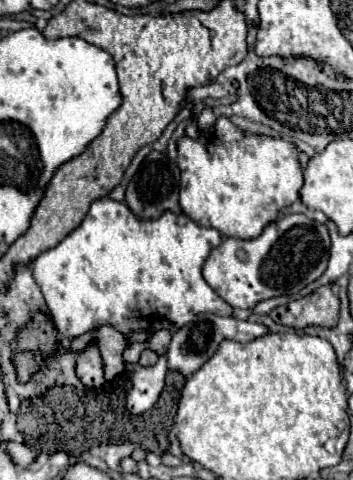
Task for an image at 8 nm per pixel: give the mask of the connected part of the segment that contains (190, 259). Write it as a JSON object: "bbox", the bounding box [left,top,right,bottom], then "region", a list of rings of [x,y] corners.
{"bbox":[32,196,234,338],"region":[[[105,196],[91,204],[74,234],[34,260],[32,272],[66,338],[98,326],[112,326],[126,338],[132,332],[176,332],[200,312],[232,316],[234,308],[202,278],[202,264],[220,242],[218,230],[200,226],[186,214],[166,210],[156,220],[140,220],[124,202]]]}

